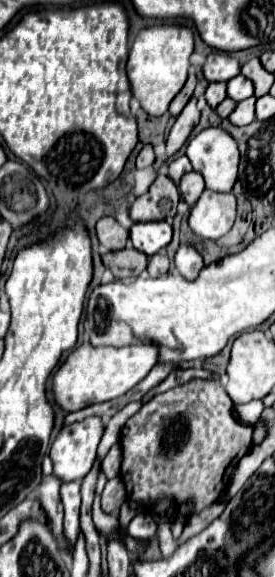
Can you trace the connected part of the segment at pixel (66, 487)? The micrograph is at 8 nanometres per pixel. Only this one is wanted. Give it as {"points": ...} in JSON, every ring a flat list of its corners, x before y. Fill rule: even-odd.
{"points":[[61,482,61,500,65,506,65,536,75,546,79,534,79,506,81,506,81,484,79,482]]}

